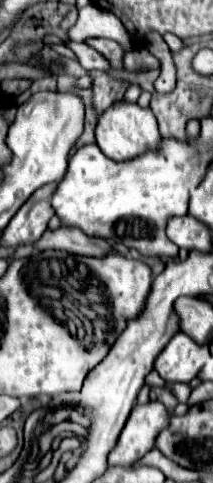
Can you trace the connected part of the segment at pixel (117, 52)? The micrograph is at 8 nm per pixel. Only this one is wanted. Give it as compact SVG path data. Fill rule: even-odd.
M87 40L89 46L93 46L97 52L101 52L107 60L111 60L113 68L121 68L121 58L123 58L123 48L117 42L99 42L99 40Z

